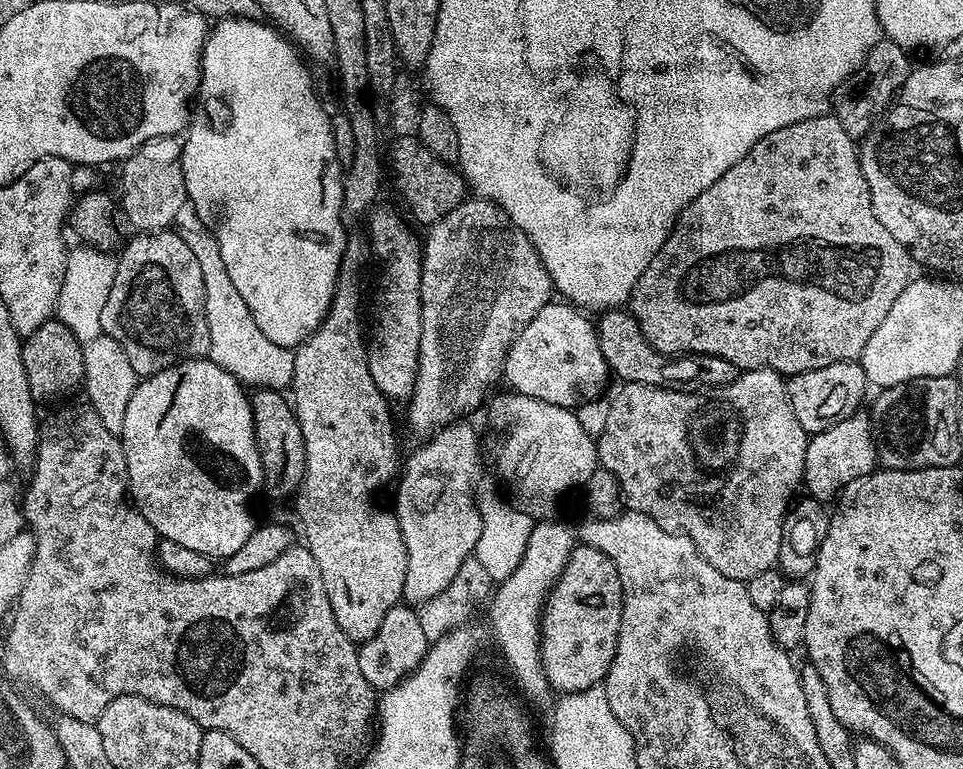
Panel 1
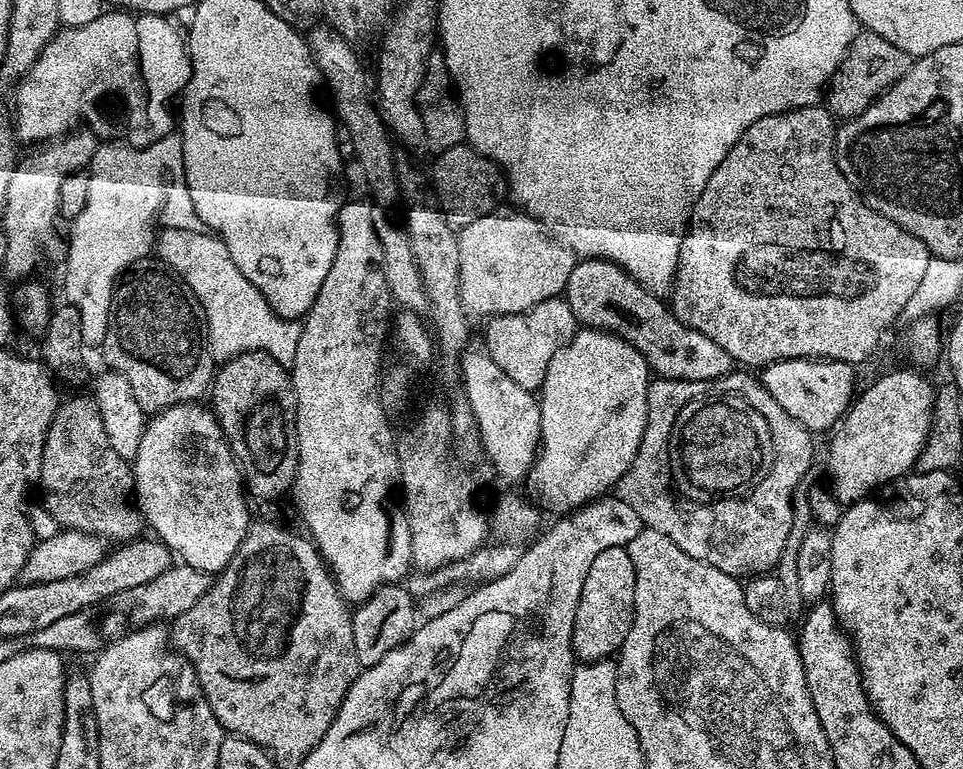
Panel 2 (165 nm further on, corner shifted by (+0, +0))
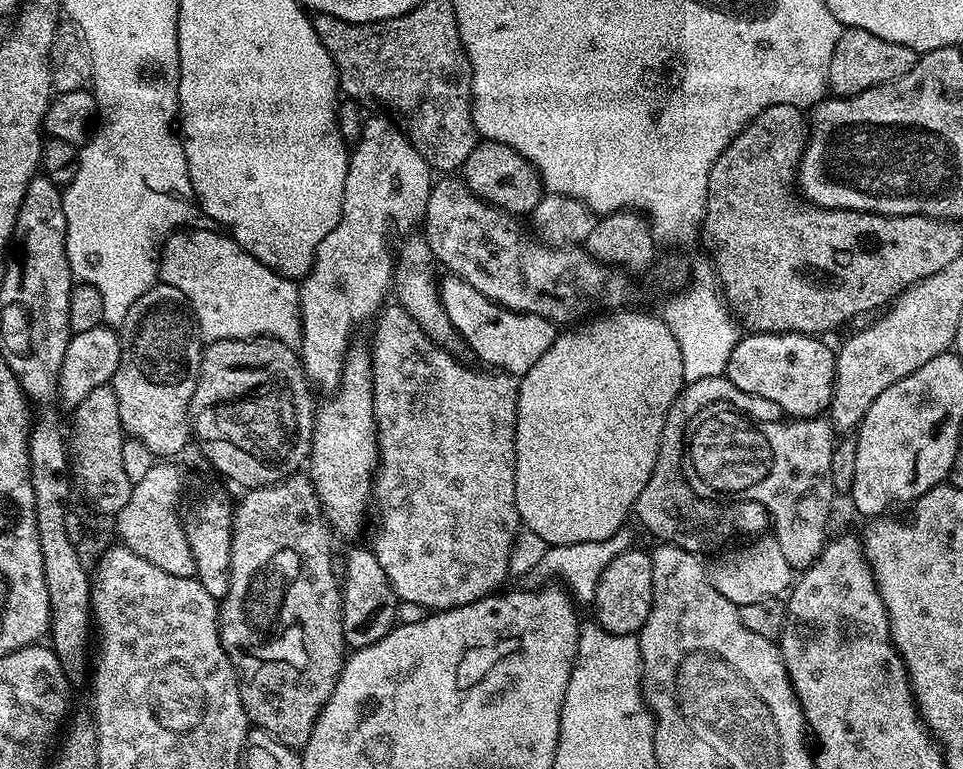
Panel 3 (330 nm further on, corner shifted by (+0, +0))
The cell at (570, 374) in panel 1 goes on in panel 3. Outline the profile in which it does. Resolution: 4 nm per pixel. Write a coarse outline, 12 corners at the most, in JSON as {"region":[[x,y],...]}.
{"region":[[448,274],[440,301],[481,365],[525,376],[557,325]]}

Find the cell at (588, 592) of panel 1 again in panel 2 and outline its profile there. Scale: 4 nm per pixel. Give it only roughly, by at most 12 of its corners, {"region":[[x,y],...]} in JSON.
{"region":[[590,562],[574,618],[577,661],[619,653],[632,625],[634,562]]}

